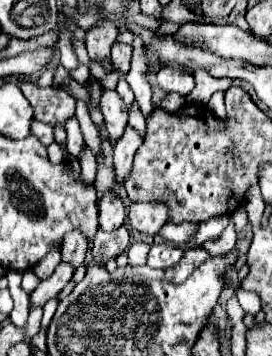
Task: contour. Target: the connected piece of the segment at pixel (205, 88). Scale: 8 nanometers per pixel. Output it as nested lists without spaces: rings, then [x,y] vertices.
[[[195,70],[193,76],[195,76],[195,88],[187,96],[187,100],[195,102],[195,104],[207,104],[213,92],[217,92],[217,90],[225,92],[233,84],[231,78],[215,78],[203,70]]]

